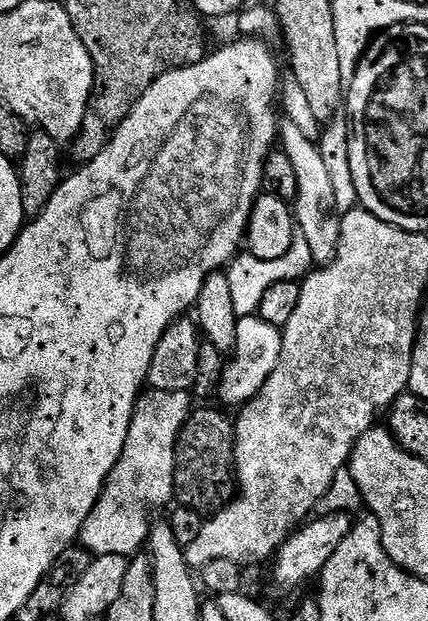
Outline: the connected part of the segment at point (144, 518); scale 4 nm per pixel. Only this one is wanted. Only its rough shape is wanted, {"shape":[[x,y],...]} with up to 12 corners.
{"shape":[[191,392],[140,395],[78,543],[144,551],[175,500]]}

